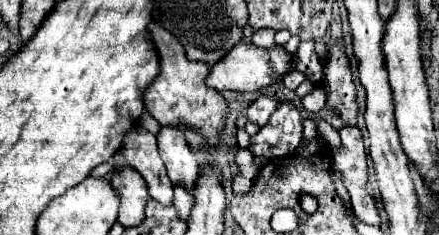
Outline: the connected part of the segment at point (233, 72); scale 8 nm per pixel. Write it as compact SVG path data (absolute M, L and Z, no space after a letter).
M239 43L235 45L213 69L211 75L207 77L207 85L217 89L217 91L245 91L245 93L253 93L259 89L265 89L273 83L279 83L289 71L293 71L295 67L295 57L293 53L285 51L279 45L273 45L269 49L263 47L255 47L253 43Z

